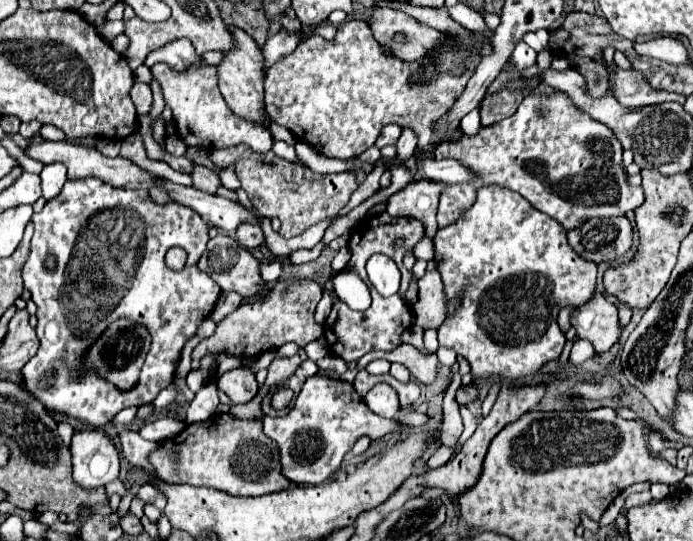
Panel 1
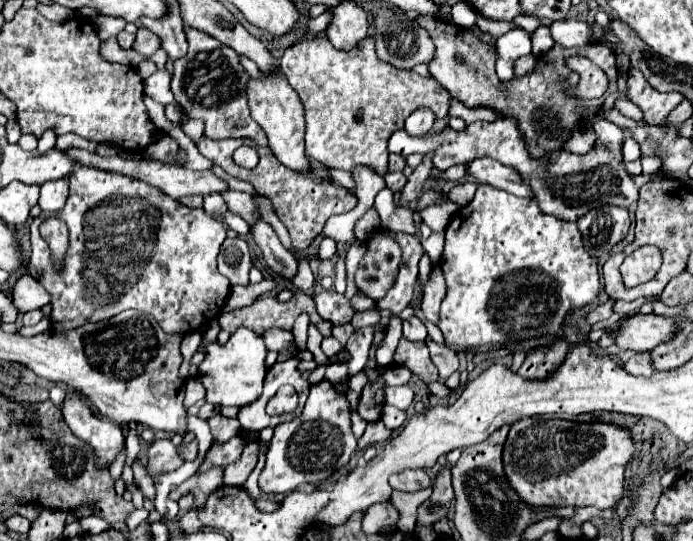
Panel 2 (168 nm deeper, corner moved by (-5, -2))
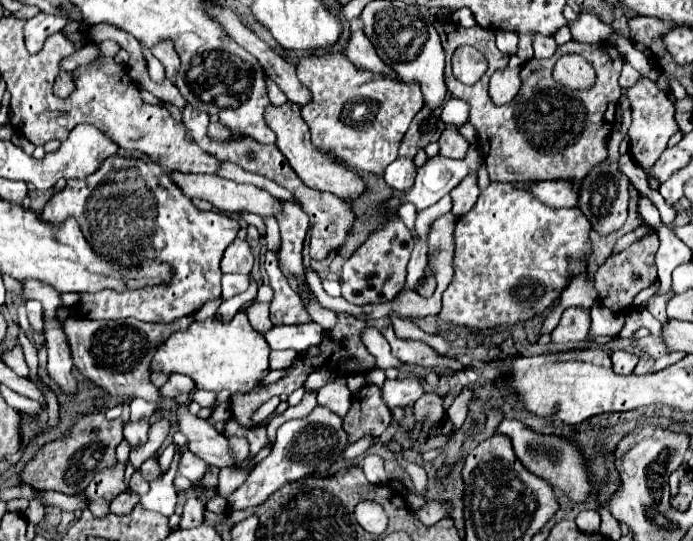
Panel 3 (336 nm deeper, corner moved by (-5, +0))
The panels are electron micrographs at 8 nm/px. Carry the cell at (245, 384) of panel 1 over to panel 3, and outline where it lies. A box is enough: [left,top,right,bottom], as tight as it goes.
[151,285,274,394]

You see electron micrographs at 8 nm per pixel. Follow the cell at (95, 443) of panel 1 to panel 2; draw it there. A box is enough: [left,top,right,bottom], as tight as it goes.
[61,390,125,466]

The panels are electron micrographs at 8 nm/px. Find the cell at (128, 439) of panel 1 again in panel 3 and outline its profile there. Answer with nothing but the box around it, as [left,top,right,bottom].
[177,448,207,482]

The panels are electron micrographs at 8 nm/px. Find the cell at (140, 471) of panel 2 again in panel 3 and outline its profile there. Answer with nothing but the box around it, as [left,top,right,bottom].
[123,420,149,450]

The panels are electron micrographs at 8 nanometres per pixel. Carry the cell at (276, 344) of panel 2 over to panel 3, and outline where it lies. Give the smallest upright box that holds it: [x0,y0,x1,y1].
[247,302,273,334]

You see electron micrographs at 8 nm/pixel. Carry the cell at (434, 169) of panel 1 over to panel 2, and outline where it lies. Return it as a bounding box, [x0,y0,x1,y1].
[471,158,533,198]

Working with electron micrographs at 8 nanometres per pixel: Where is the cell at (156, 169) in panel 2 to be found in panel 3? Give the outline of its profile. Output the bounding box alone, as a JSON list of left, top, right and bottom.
[169,172,279,216]

